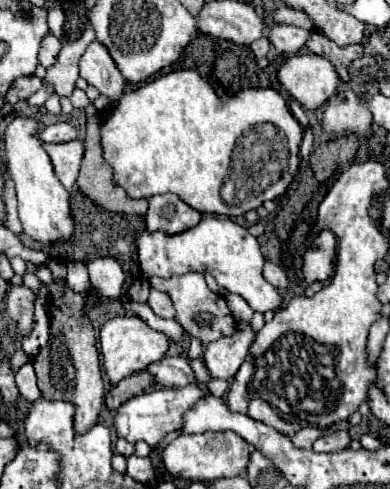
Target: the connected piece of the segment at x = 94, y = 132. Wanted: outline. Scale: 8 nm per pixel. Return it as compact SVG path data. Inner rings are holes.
M91 122L87 124L87 134L85 134L85 152L83 152L83 166L79 170L79 178L75 182L77 190L87 196L93 204L97 204L99 208L103 208L105 212L115 212L115 214L131 214L131 216L145 216L147 214L147 200L141 198L141 200L133 200L125 194L123 188L115 186L113 184L113 170L111 166L101 158L101 142L99 142L99 128L101 124L99 122Z

